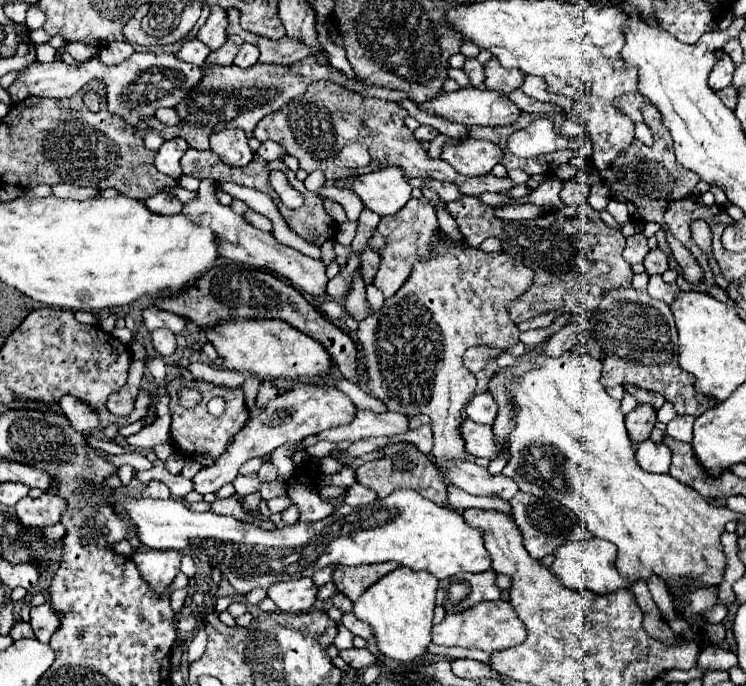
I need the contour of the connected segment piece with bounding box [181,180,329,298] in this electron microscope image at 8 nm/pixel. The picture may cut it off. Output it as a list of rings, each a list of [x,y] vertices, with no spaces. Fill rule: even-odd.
[[[201,180],[201,186],[197,190],[197,198],[183,204],[181,214],[189,216],[193,222],[199,224],[201,216],[207,214],[211,216],[211,230],[213,234],[217,234],[217,252],[219,256],[225,256],[233,262],[241,262],[241,264],[249,264],[253,268],[259,270],[267,270],[267,272],[275,272],[279,276],[283,276],[285,280],[289,280],[295,288],[301,288],[303,292],[311,294],[311,296],[327,296],[327,274],[325,274],[325,264],[323,260],[315,260],[311,256],[305,256],[289,246],[279,244],[273,234],[261,232],[257,228],[253,228],[243,216],[235,214],[229,206],[219,204],[219,200],[215,198],[215,184],[211,180]]]

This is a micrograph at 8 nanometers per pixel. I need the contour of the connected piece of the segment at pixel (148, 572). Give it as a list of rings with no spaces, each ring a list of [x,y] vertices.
[[[145,550],[145,554],[139,554],[139,560],[133,562],[151,590],[161,596],[179,574],[181,558],[183,554],[177,550]]]

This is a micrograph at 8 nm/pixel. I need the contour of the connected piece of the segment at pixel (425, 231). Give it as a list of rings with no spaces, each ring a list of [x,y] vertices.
[[[411,198],[411,202],[405,208],[401,208],[397,214],[383,216],[377,230],[387,238],[387,246],[385,250],[381,250],[383,262],[373,278],[373,286],[377,286],[385,294],[385,298],[391,298],[409,278],[413,262],[419,262],[429,254],[431,236],[435,234],[435,210],[425,198],[421,200]]]

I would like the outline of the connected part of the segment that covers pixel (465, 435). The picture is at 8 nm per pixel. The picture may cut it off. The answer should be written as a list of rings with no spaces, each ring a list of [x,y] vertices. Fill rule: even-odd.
[[[465,418],[461,424],[461,438],[465,442],[465,450],[473,456],[493,458],[495,456],[495,438],[489,424],[475,424],[473,420]]]

